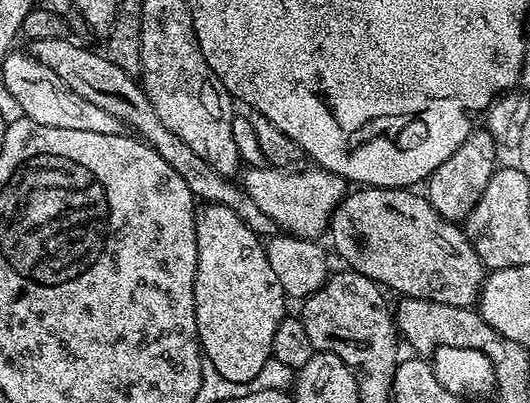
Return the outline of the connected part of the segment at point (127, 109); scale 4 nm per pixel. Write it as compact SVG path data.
M47 38L46 40L30 40L27 45L27 53L35 56L38 61L51 69L65 86L72 92L78 93L79 97L90 101L91 104L107 110L113 116L119 116L122 124L135 127L134 131L144 142L156 149L164 160L167 161L175 173L183 178L187 187L191 189L194 198L205 203L222 203L225 207L239 217L258 237L272 237L278 234L279 228L275 220L263 213L255 201L251 199L242 186L224 175L218 173L213 166L203 161L197 153L192 152L191 147L185 141L175 136L175 133L167 129L161 123L159 115L153 109L146 92L140 82L132 75L124 73L123 69L110 61L109 57L102 52L87 49L73 41L72 38Z

